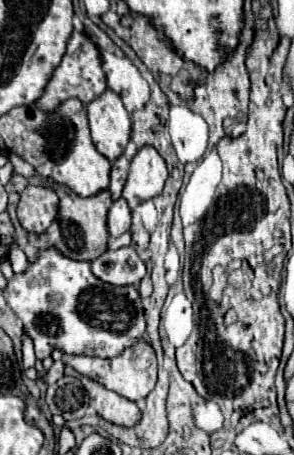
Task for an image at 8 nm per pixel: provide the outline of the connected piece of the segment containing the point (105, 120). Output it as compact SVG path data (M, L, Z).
M105 91L87 105L91 137L101 155L115 161L131 139L131 115L117 93Z

